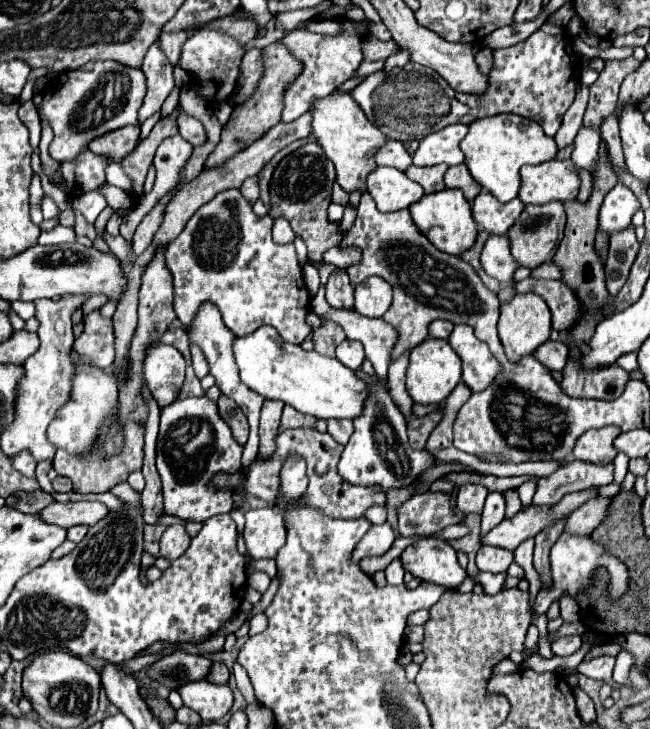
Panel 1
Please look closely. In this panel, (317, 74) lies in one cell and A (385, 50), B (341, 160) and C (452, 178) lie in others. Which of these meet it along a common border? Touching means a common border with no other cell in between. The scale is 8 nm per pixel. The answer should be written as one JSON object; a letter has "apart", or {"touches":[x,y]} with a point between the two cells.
{"A":{"touches":[360,48]},"B":{"touches":[322,97]},"C":"apart"}

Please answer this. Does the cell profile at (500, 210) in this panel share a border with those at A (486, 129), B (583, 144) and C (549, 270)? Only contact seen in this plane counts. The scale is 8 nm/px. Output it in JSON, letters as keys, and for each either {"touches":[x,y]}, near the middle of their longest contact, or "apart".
{"A":{"touches":[496,197]},"B":"apart","C":"apart"}

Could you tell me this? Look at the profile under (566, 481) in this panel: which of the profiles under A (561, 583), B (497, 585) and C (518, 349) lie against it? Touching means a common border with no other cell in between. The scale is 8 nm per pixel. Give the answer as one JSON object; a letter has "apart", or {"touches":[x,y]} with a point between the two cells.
{"A":"apart","B":"apart","C":"apart"}

